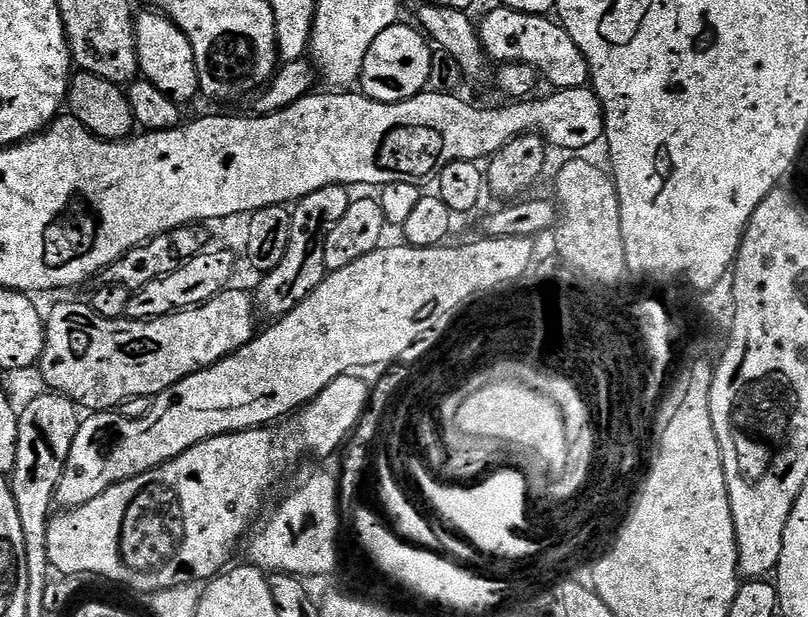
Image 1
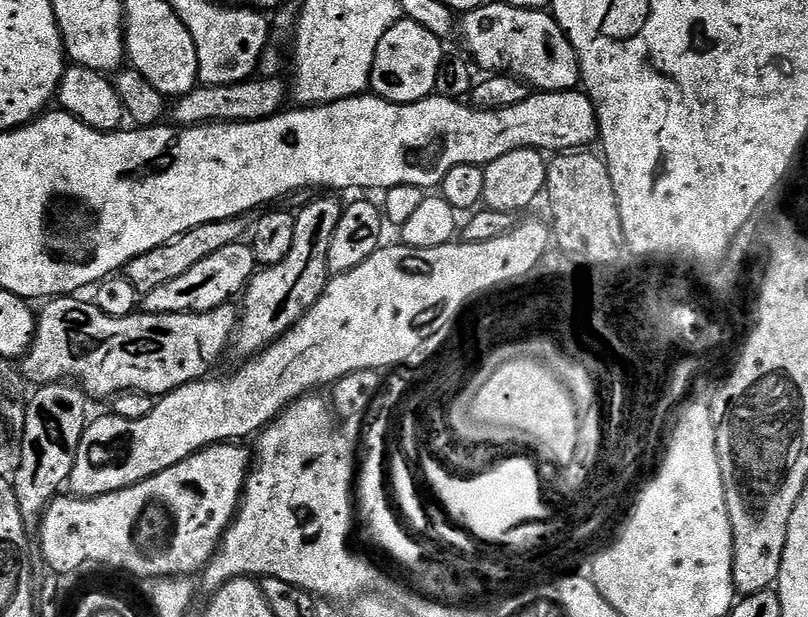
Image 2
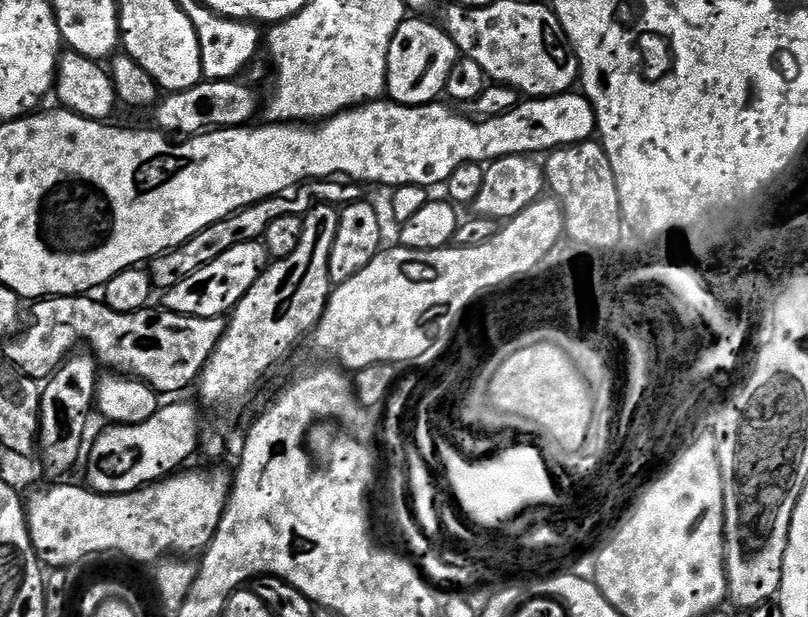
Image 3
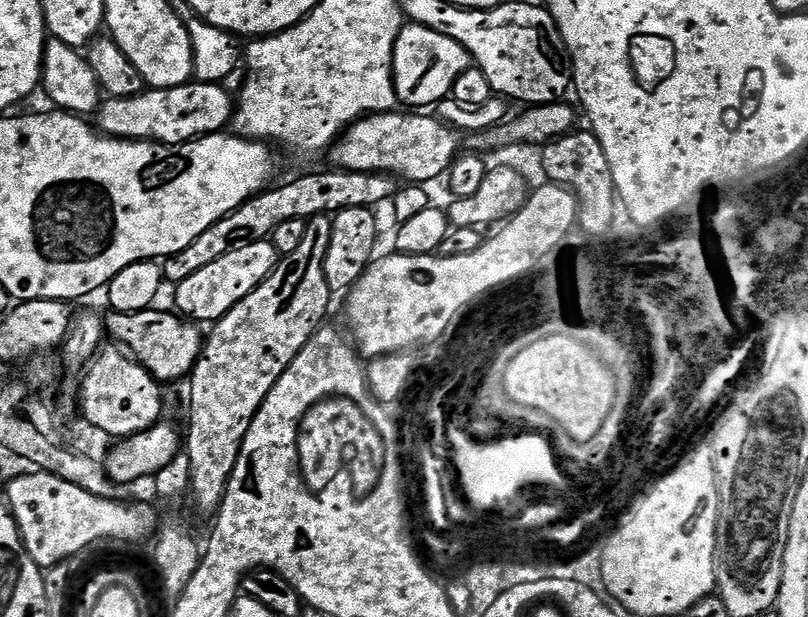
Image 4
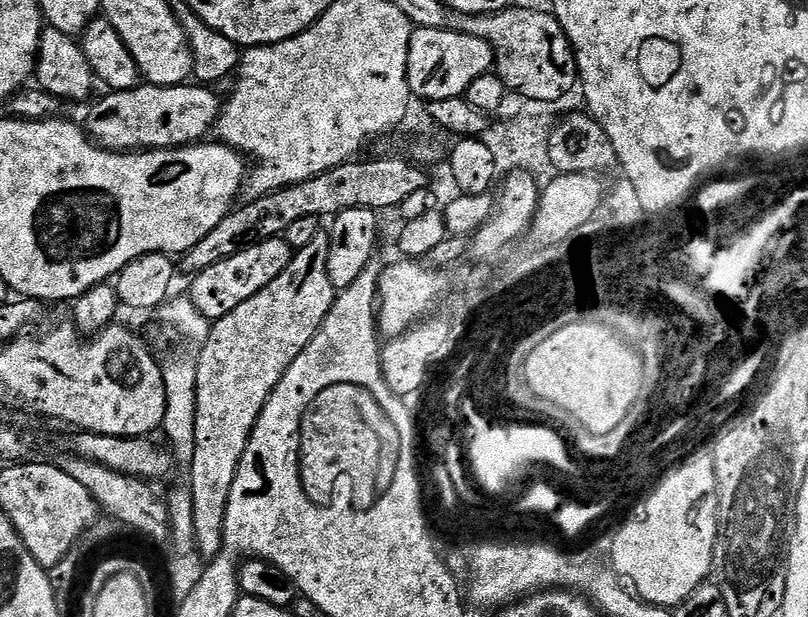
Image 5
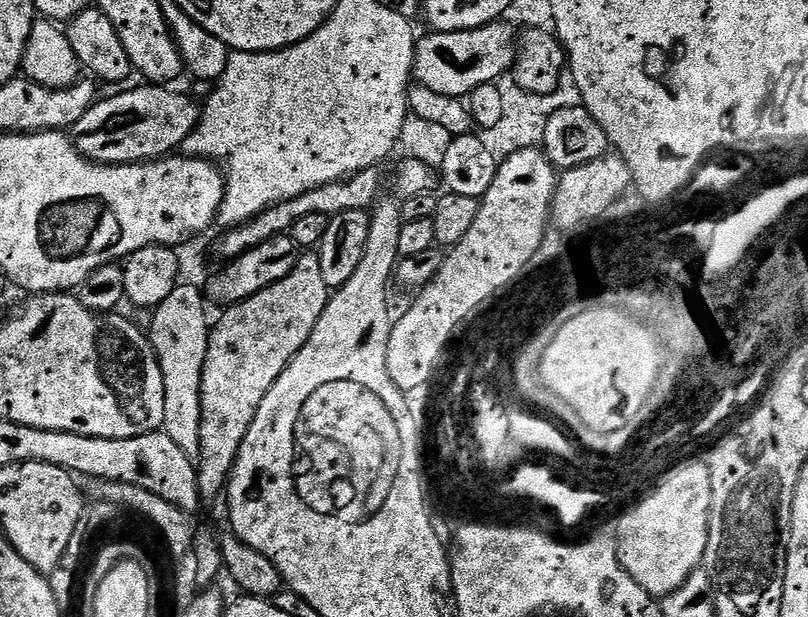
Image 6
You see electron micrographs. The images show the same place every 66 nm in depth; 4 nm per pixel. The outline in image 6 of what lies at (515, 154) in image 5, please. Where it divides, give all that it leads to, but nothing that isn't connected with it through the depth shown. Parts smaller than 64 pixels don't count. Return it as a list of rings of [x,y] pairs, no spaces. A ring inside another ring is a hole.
[[[507,72],[496,81],[498,92],[502,96],[502,117],[497,125],[483,129],[479,133],[485,149],[493,155],[496,163],[508,159],[520,150],[537,148],[542,145],[544,130],[549,116],[564,107],[580,107],[584,104],[581,91],[578,90],[572,75],[566,74],[560,80],[560,88],[549,96],[532,95],[522,90],[513,73]]]

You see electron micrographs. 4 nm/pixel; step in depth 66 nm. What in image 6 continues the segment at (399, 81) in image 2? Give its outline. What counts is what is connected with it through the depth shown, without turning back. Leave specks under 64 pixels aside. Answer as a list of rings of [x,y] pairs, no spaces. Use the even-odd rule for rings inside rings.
[[[505,22],[487,24],[461,32],[434,32],[421,35],[416,42],[412,74],[417,85],[435,94],[467,98],[478,86],[495,84],[516,63],[517,25]]]

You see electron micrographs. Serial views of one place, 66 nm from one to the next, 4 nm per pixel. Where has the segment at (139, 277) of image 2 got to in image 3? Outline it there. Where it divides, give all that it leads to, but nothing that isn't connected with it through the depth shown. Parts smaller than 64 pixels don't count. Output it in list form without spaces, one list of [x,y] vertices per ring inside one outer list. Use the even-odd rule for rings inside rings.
[[[336,178],[311,179],[290,186],[279,192],[277,196],[266,198],[262,202],[252,204],[249,208],[241,208],[239,212],[206,226],[206,230],[194,234],[194,238],[190,238],[182,246],[171,248],[169,252],[155,256],[150,261],[151,281],[160,290],[177,286],[178,282],[182,282],[183,279],[190,277],[190,274],[194,274],[196,270],[201,270],[207,263],[221,257],[232,246],[259,241],[266,234],[266,226],[270,226],[270,222],[275,222],[278,218],[286,218],[286,214],[304,215],[317,203],[337,206],[350,204],[363,197],[364,192],[361,190],[363,189],[357,183]]]

